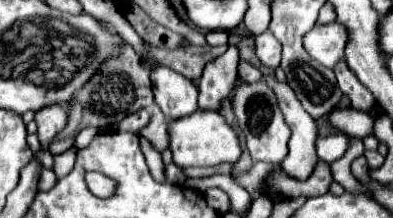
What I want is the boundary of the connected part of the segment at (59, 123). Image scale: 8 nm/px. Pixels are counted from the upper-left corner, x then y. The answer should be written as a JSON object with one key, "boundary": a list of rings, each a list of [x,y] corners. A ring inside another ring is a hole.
{"boundary":[[[53,104],[49,108],[43,108],[41,112],[35,114],[35,122],[39,126],[37,134],[41,140],[39,152],[45,152],[49,148],[49,144],[53,142],[53,138],[57,136],[57,132],[61,132],[67,126],[67,108],[61,104]]]}

